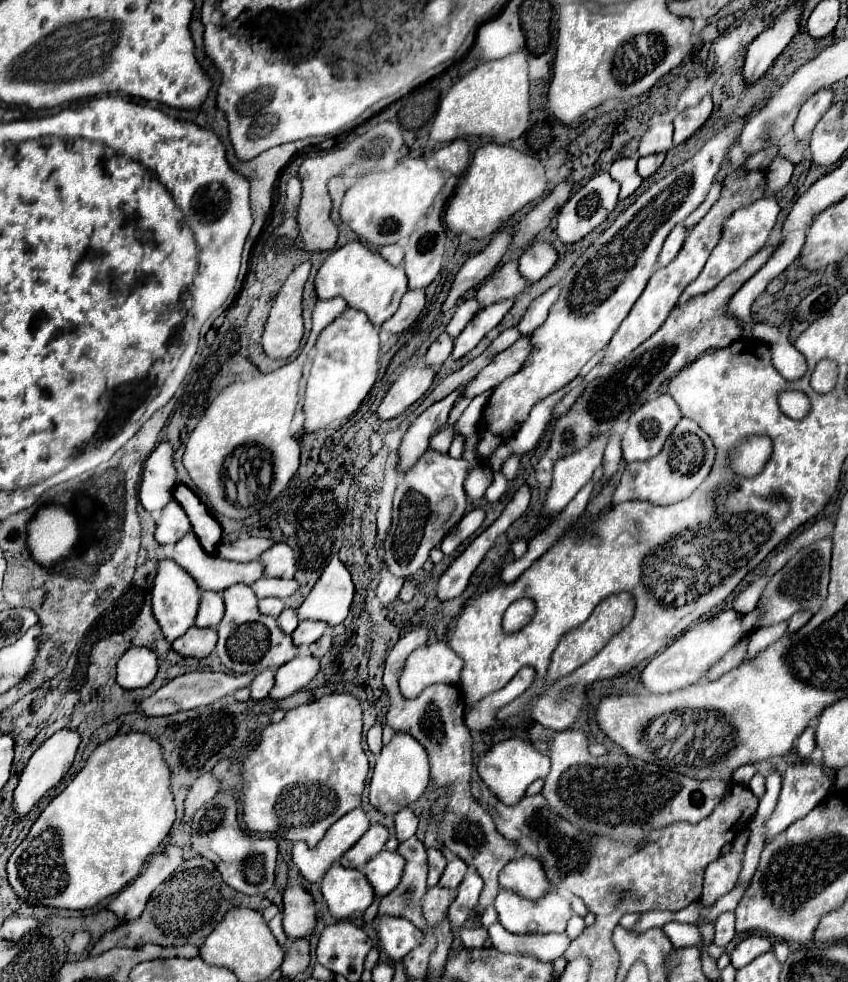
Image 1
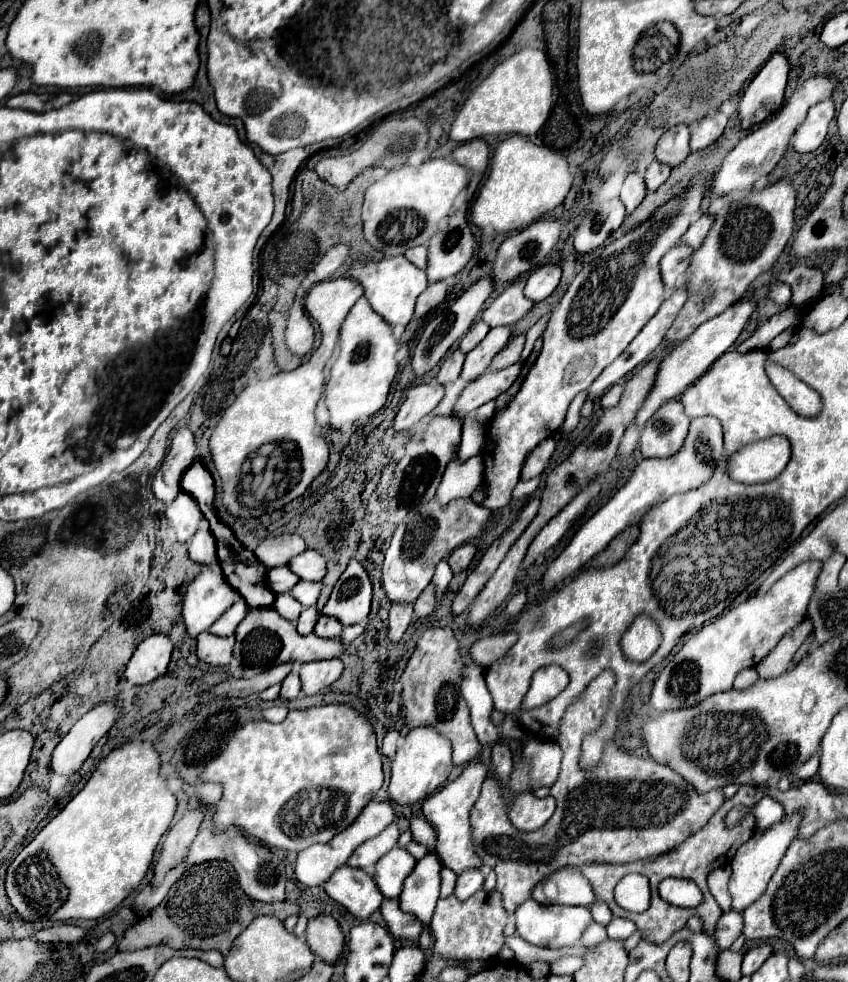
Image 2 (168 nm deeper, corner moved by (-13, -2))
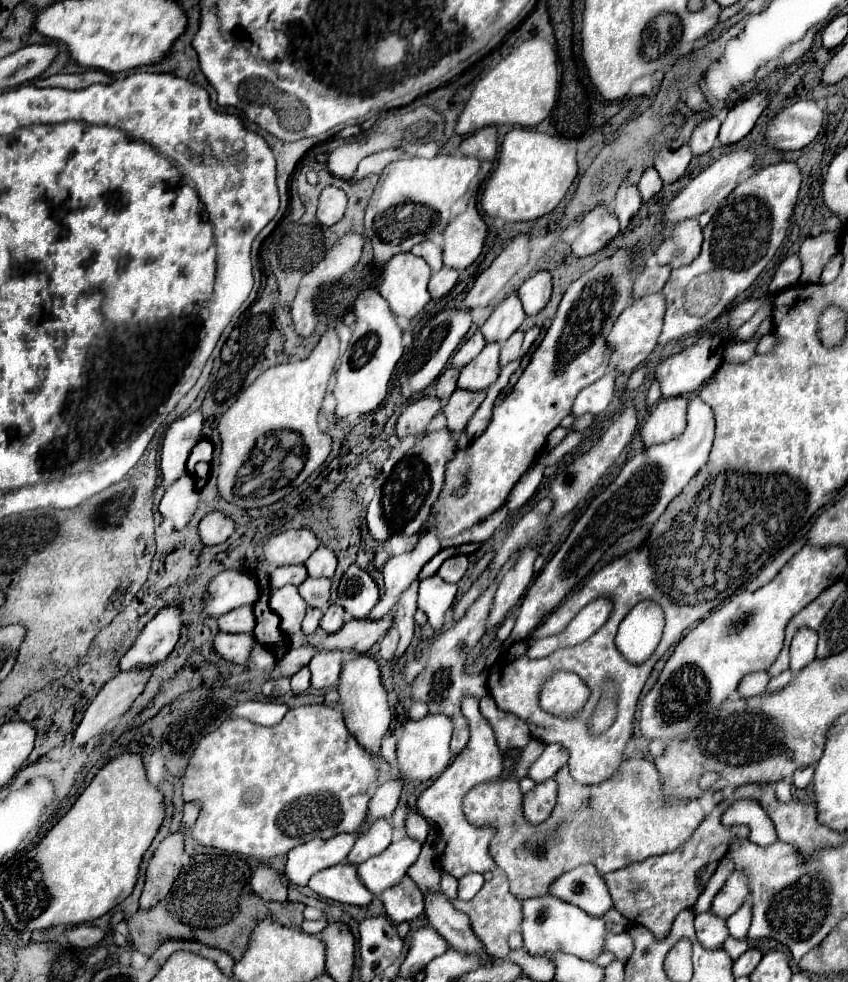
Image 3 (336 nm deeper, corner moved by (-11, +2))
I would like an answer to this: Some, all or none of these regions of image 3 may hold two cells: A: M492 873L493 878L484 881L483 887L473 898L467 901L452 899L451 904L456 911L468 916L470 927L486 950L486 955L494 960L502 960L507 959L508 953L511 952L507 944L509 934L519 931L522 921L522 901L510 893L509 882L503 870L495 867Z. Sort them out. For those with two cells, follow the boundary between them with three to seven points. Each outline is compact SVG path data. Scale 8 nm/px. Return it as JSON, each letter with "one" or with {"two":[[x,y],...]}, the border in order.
{"A":"one"}

